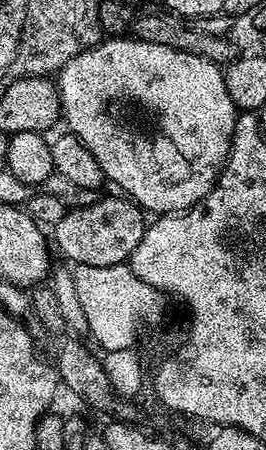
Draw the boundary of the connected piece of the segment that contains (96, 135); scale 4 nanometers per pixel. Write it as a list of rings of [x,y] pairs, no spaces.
[[[83,50],[58,71],[60,109],[63,121],[65,123],[68,121],[67,129],[78,140],[82,140],[82,144],[86,144],[86,148],[90,148],[90,152],[94,152],[94,160],[98,160],[98,164],[102,164],[105,179],[109,183],[113,182],[120,189],[117,191],[123,192],[145,211],[153,210],[153,215],[156,216],[188,210],[194,203],[201,202],[216,185],[221,170],[228,162],[228,154],[232,151],[232,137],[238,111],[236,105],[230,100],[230,92],[226,92],[224,70],[215,62],[203,60],[196,60],[196,70],[200,73],[200,79],[196,82],[104,82],[104,50],[100,50],[100,54],[96,54],[96,58],[92,58],[89,50]]]

